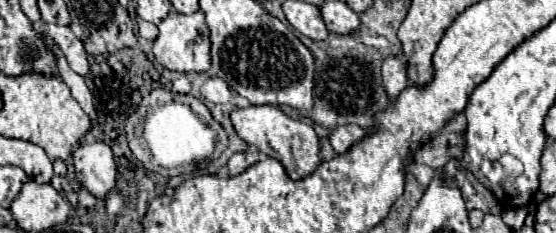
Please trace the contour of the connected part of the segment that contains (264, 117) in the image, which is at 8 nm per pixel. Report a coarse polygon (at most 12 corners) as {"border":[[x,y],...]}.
{"border":[[274,105],[230,115],[248,145],[284,165],[294,181],[322,161],[310,125]]}

